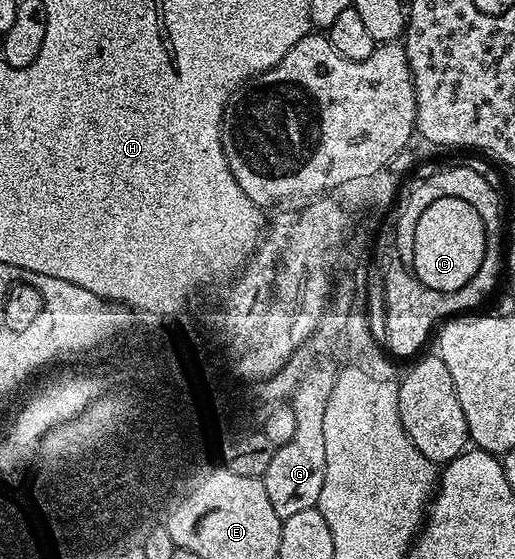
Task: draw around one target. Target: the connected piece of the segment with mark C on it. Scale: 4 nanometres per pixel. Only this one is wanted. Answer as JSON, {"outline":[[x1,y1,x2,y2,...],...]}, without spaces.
{"outline":[[442,198,426,204,414,233,414,253,410,269,414,276,434,291,456,291,478,271,486,251,482,219,474,207,462,199]]}

